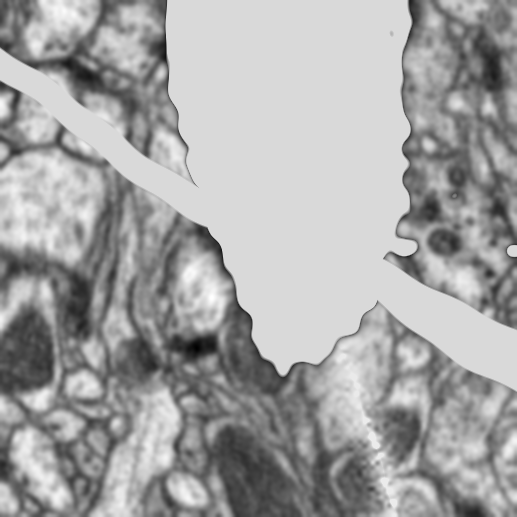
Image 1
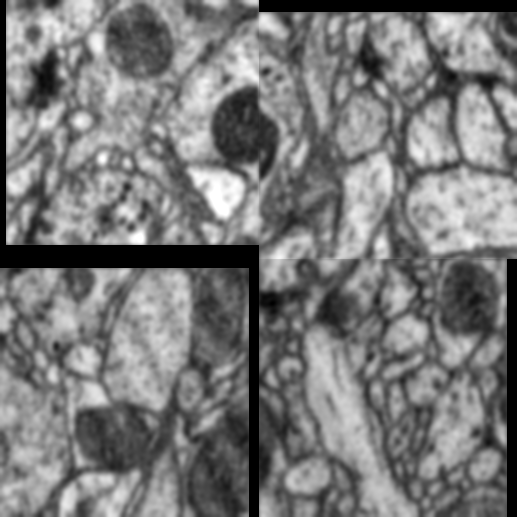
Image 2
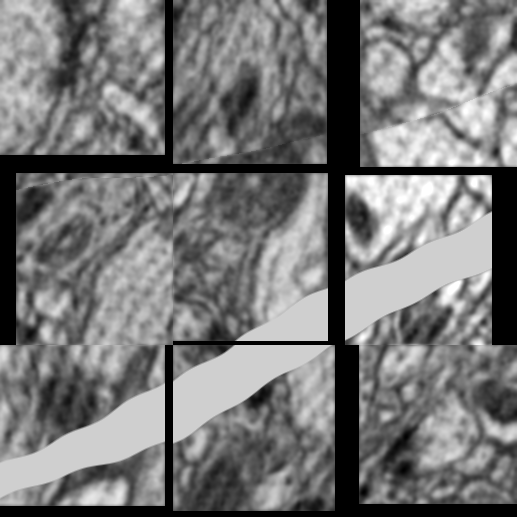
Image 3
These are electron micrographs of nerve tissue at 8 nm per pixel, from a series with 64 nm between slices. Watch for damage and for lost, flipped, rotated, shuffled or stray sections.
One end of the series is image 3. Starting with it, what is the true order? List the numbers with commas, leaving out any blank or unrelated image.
3, 2, 1

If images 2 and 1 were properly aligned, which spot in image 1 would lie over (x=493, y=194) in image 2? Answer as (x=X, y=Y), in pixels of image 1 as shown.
(x=32, y=171)

